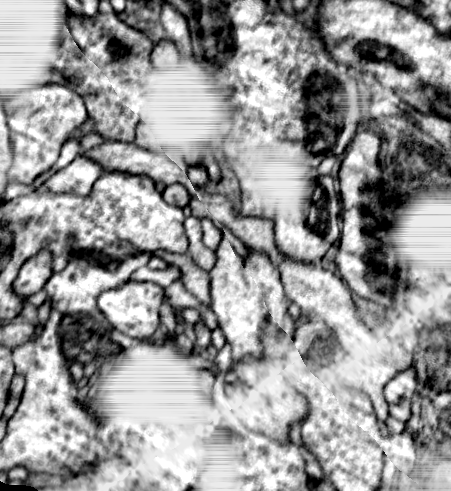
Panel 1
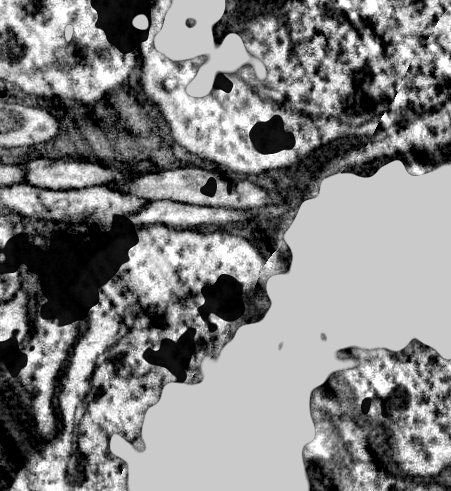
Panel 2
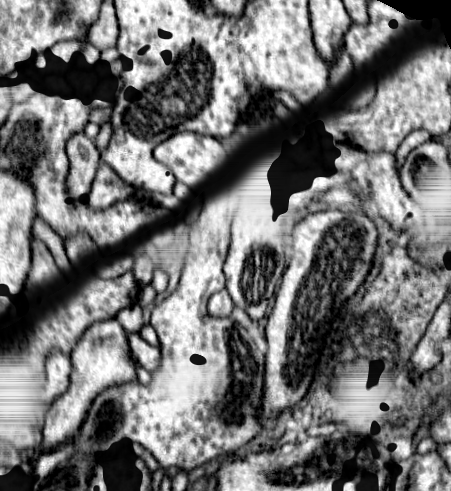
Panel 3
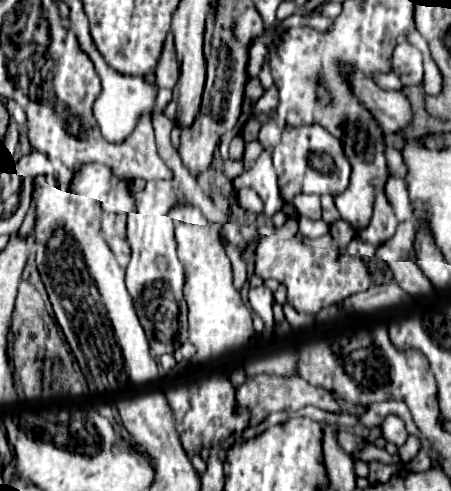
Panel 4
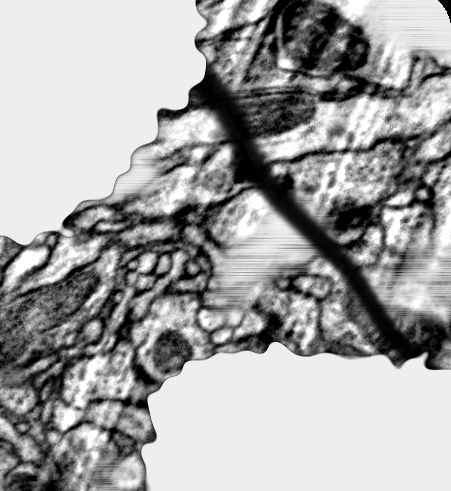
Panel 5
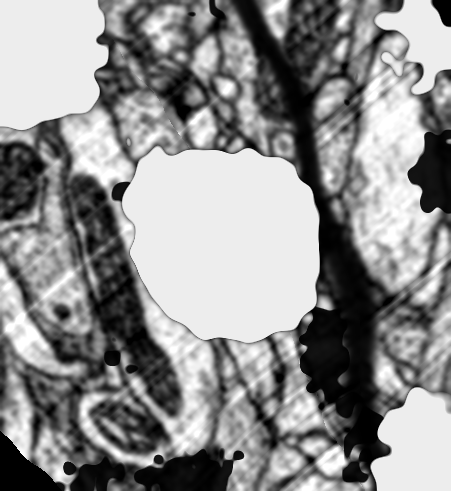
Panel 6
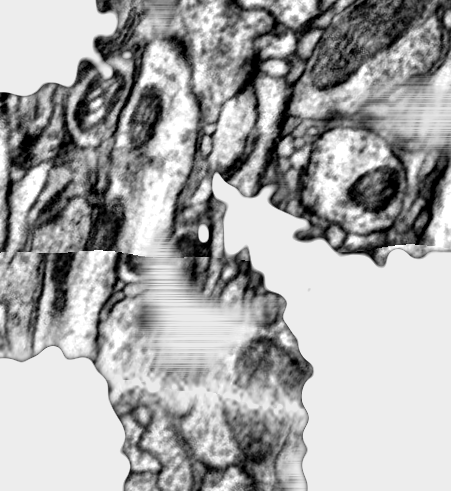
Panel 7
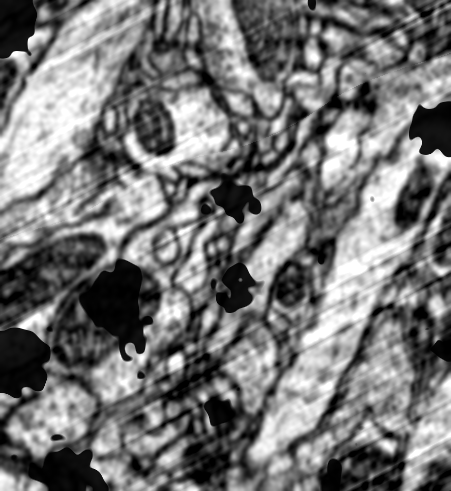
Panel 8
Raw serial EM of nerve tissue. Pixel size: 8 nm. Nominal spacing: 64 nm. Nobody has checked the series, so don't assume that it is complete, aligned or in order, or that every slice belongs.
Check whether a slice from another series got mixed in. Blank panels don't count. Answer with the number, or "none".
2

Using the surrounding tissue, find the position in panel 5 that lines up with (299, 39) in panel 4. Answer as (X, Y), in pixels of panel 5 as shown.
(66, 388)

